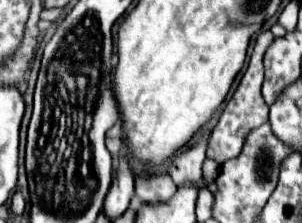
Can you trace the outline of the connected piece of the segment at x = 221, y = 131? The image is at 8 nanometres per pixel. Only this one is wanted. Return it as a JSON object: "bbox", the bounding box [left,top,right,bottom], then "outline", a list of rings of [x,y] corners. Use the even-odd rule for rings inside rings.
{"bbox":[206,31,274,165],"outline":[[[262,31],[258,35],[256,45],[254,45],[254,51],[252,51],[252,57],[250,57],[250,63],[248,63],[248,71],[242,75],[240,85],[236,87],[232,99],[226,103],[220,121],[214,127],[212,135],[210,135],[210,143],[208,143],[206,155],[210,159],[214,159],[216,163],[220,163],[220,165],[224,161],[228,161],[228,159],[234,159],[240,153],[240,149],[244,145],[244,139],[246,139],[246,135],[248,135],[250,129],[260,127],[262,123],[268,121],[268,105],[262,99],[260,87],[262,87],[262,81],[264,81],[264,65],[262,65],[262,59],[264,59],[266,49],[272,45],[272,41],[274,41],[274,35],[270,31]]]}

